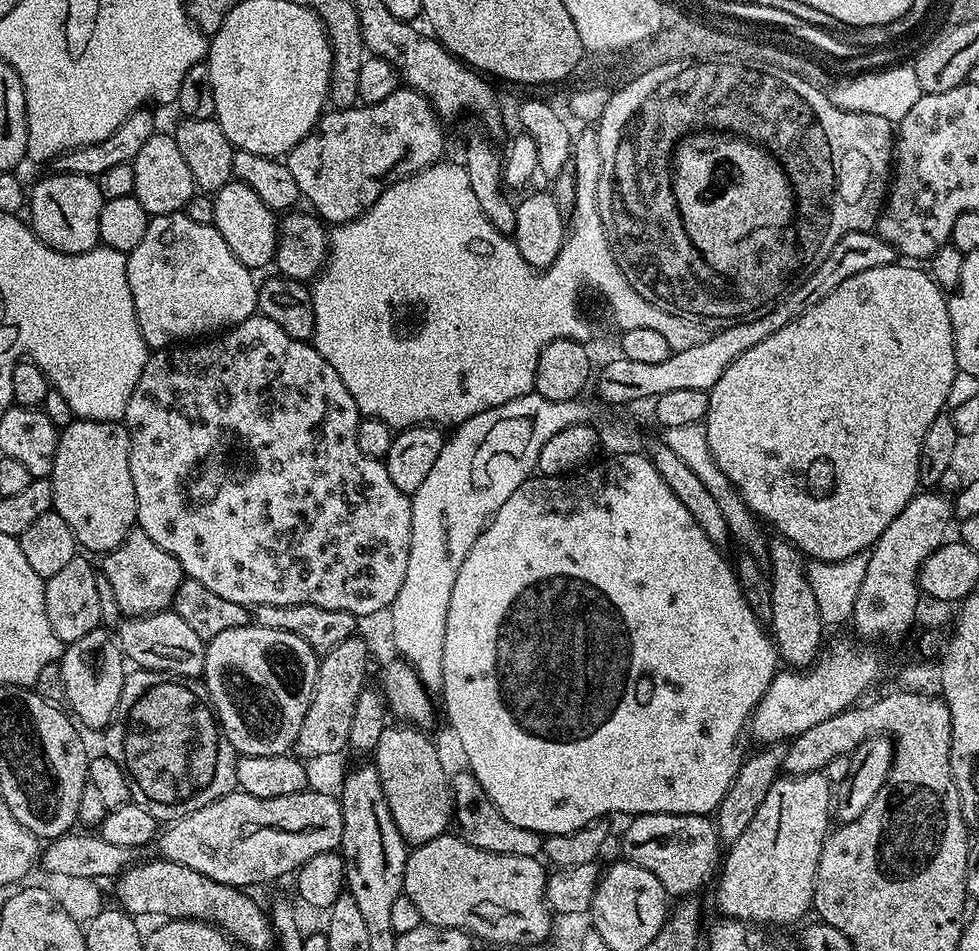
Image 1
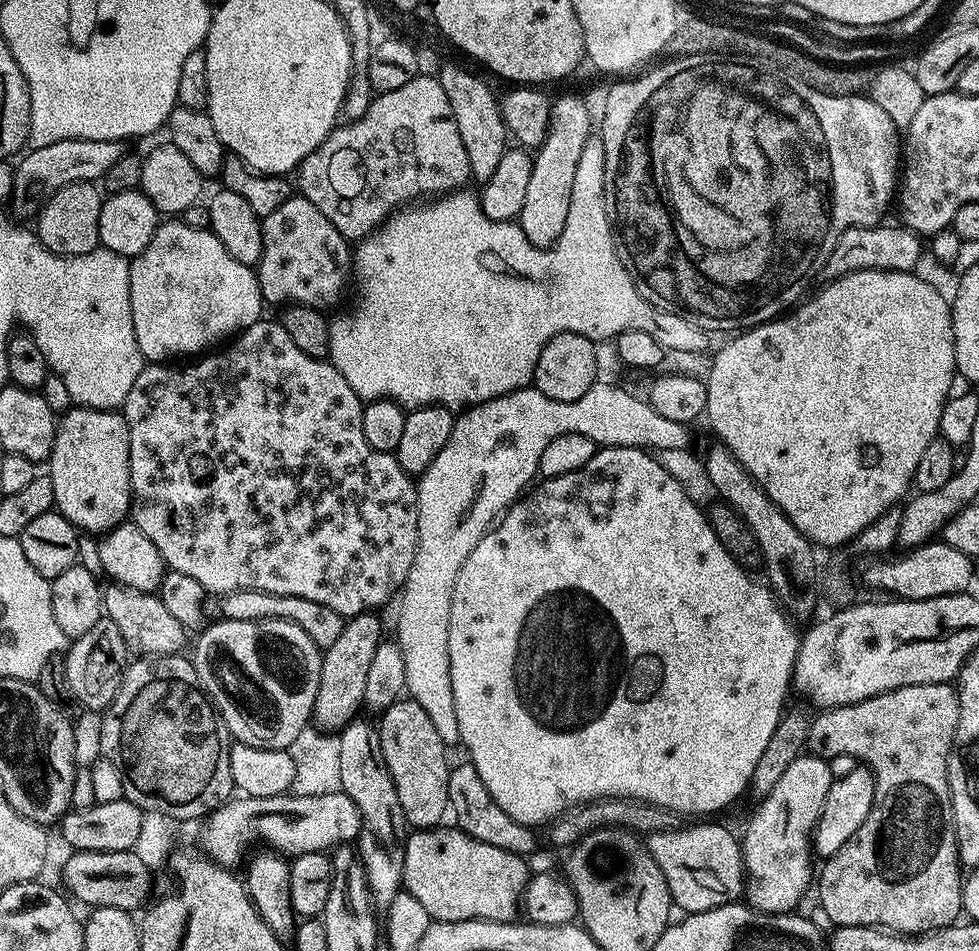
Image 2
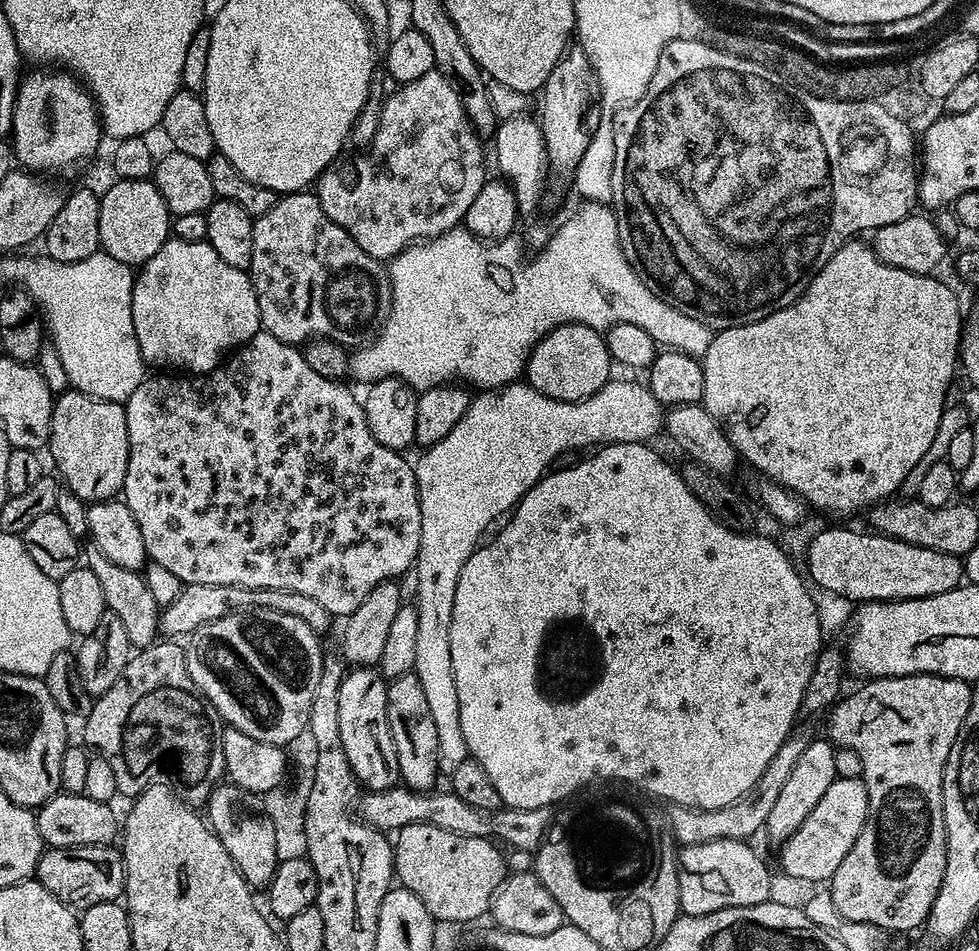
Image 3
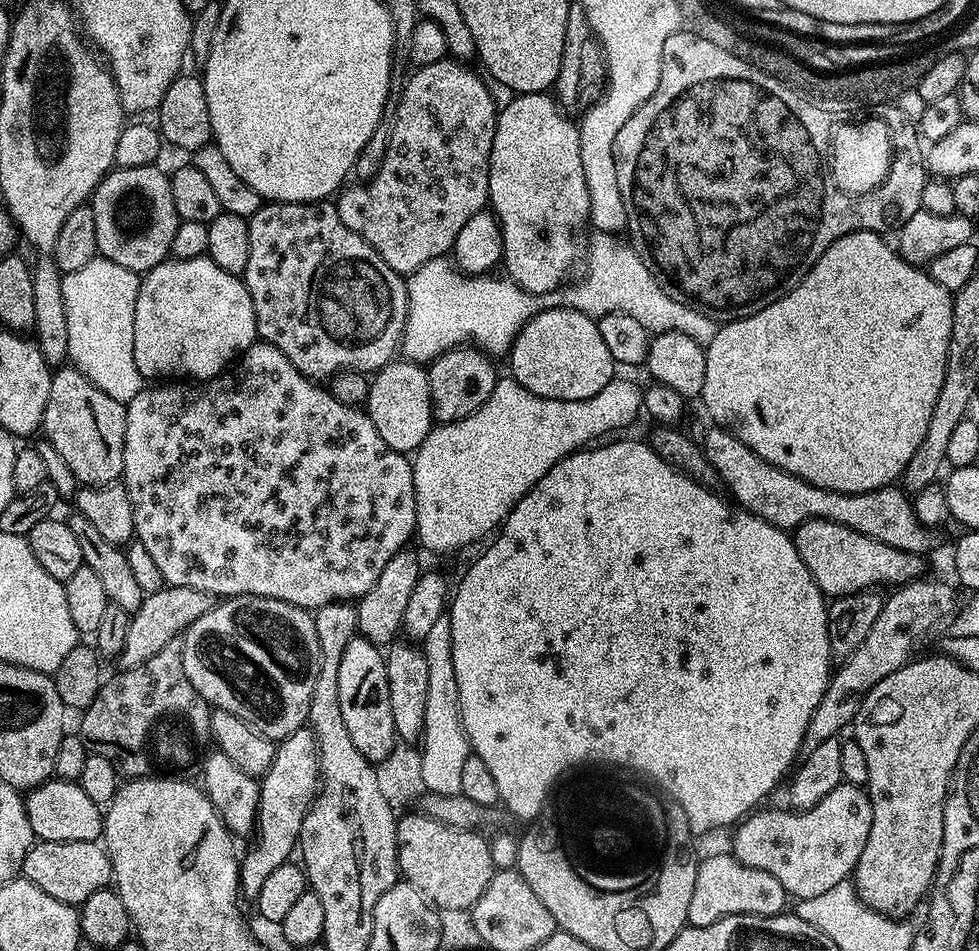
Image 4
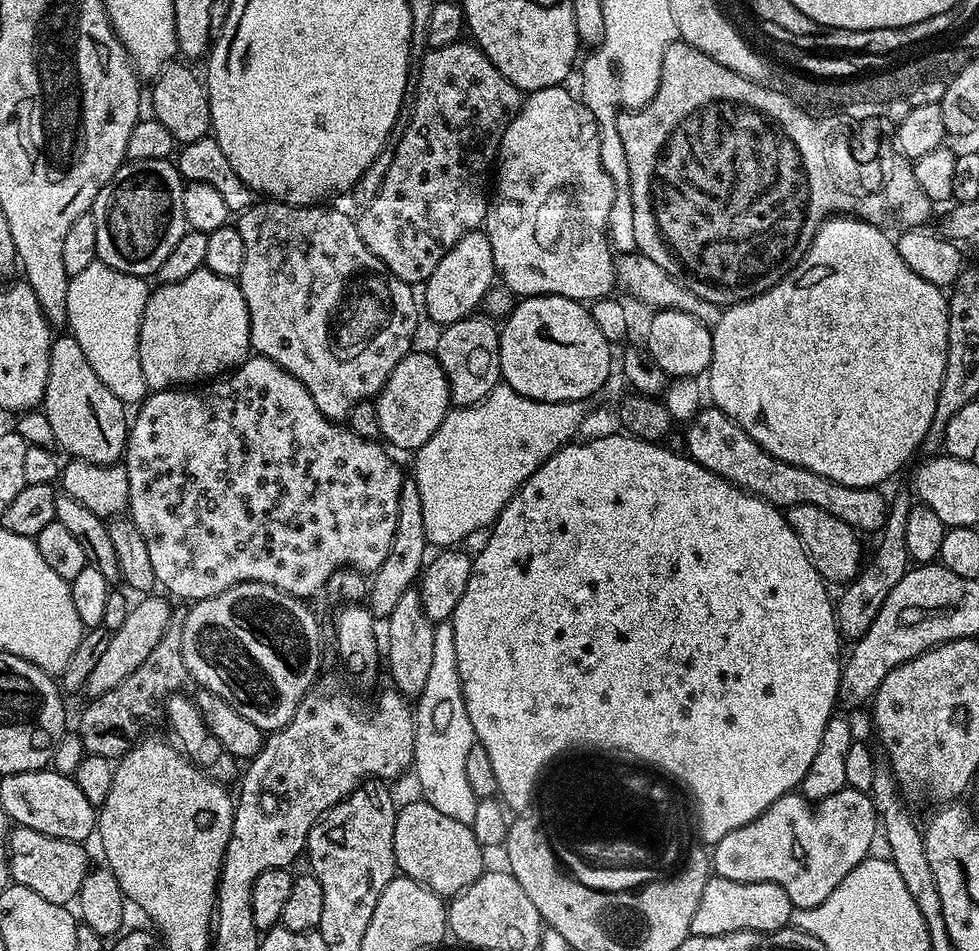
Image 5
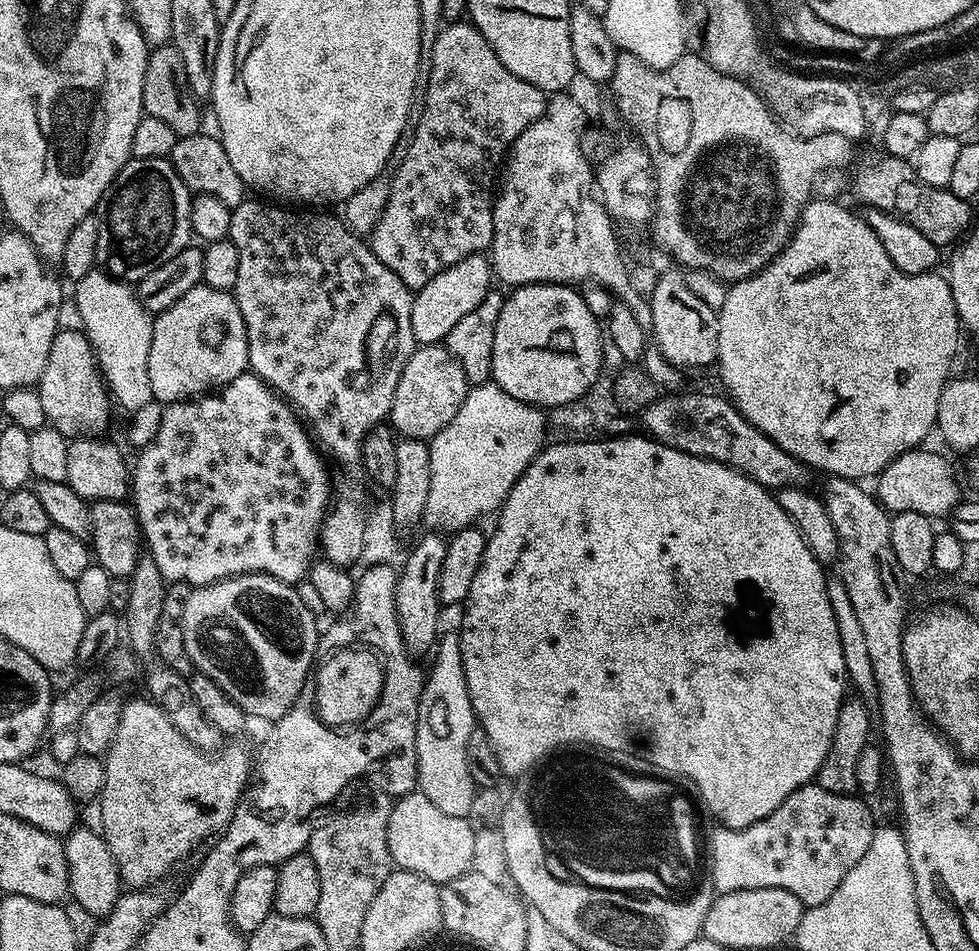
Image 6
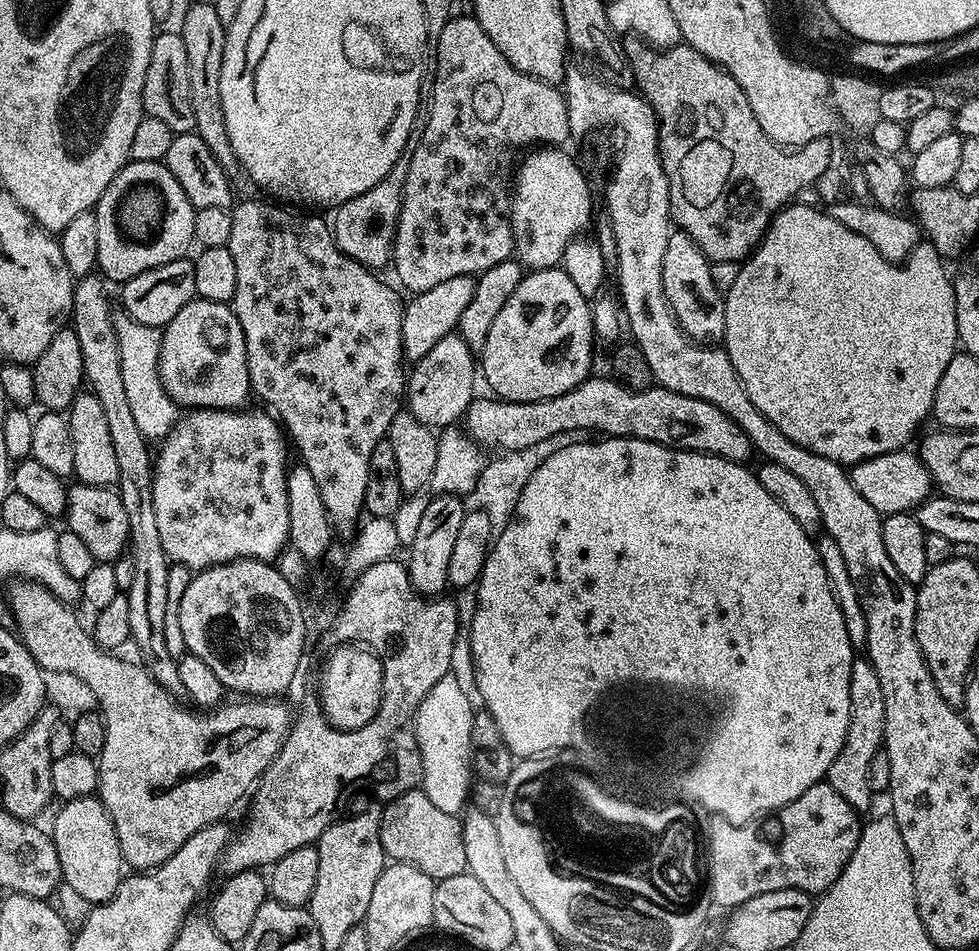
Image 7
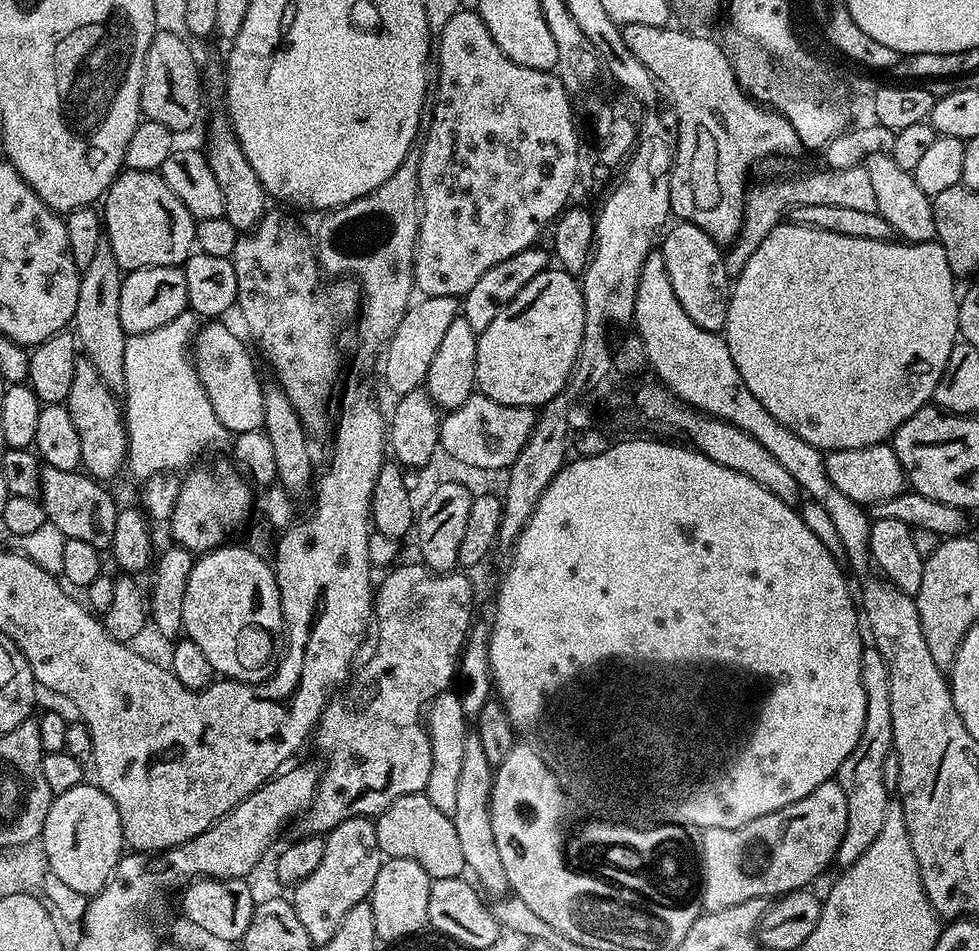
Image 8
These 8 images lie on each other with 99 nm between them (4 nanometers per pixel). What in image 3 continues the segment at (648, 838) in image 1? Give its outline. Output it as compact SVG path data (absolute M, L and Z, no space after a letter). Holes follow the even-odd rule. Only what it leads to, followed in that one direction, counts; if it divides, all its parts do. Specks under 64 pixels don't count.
M719 840L681 847L678 861L681 913L686 916L701 916L714 910L769 903L772 876L768 873L763 858L752 846L743 840Z

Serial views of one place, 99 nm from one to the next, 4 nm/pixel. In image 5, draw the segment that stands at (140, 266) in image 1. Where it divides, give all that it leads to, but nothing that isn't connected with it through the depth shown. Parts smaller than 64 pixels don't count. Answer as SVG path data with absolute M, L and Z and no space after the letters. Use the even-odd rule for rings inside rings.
M206 267L194 270L194 274L182 278L173 284L160 284L153 287L148 293L148 301L146 302L147 310L142 314L142 330L140 331L140 345L138 346L138 354L142 362L142 378L146 378L146 386L152 392L161 392L164 388L175 388L177 386L192 386L197 382L208 382L213 378L219 377L221 374L227 373L229 370L235 369L244 363L250 355L250 318L248 317L248 307L242 298L242 290L236 280L227 280L218 274L214 274Z

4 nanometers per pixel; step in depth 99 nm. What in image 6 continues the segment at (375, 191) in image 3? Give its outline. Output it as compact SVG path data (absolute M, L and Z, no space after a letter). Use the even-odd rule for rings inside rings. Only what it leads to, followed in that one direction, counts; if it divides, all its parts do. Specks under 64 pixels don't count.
M471 22L445 23L426 64L428 89L422 92L424 109L420 117L419 112L415 117L406 154L392 174L386 210L382 210L382 218L378 218L370 234L372 253L387 268L394 270L394 274L398 274L410 290L426 286L434 274L454 266L454 262L491 249L494 234L493 188L498 173L518 136L546 112L546 93L510 74L510 70L502 66L498 54L494 54L490 42L486 42Z

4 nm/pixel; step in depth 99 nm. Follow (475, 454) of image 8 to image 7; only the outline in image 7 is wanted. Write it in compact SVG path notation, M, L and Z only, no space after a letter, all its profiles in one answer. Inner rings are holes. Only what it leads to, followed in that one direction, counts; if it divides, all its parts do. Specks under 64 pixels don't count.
M589 375L574 390L561 396L538 402L514 402L513 400L473 399L462 424L468 437L481 449L500 448L501 453L526 450L534 442L554 438L563 432L583 434L587 428L597 428L605 437L631 436L634 440L649 440L678 448L682 452L704 452L708 456L720 456L735 464L747 465L754 456L750 438L718 406L690 398L674 390L651 386L640 391L629 391L615 378Z

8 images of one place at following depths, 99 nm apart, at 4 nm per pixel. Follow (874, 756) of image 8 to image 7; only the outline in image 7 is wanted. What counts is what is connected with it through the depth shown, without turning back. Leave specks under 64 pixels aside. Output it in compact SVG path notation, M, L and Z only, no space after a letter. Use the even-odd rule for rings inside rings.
M866 658L853 659L850 666L850 726L846 730L846 742L838 750L838 758L830 766L826 782L850 802L857 813L864 811L872 804L874 793L870 786L870 762L874 754L884 747L886 730L886 694L882 694L882 685L878 682L878 670Z

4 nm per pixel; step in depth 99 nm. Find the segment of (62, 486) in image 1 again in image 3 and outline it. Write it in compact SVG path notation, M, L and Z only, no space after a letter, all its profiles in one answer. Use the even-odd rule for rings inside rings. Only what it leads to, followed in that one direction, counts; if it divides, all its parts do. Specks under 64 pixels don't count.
M75 390L59 393L52 406L50 438L46 448L47 451L52 451L52 460L56 463L57 470L60 471L59 479L62 481L63 487L78 494L78 498L82 498L85 504L97 504L103 500L119 497L124 491L124 479L128 469L128 451L130 450L124 404L106 402Z

